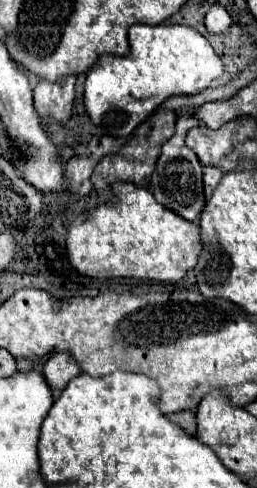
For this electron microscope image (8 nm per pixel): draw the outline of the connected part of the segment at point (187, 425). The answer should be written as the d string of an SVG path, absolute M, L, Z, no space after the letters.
M189 410L189 412L175 412L175 414L169 414L167 416L171 422L179 424L187 434L195 436L195 412Z

